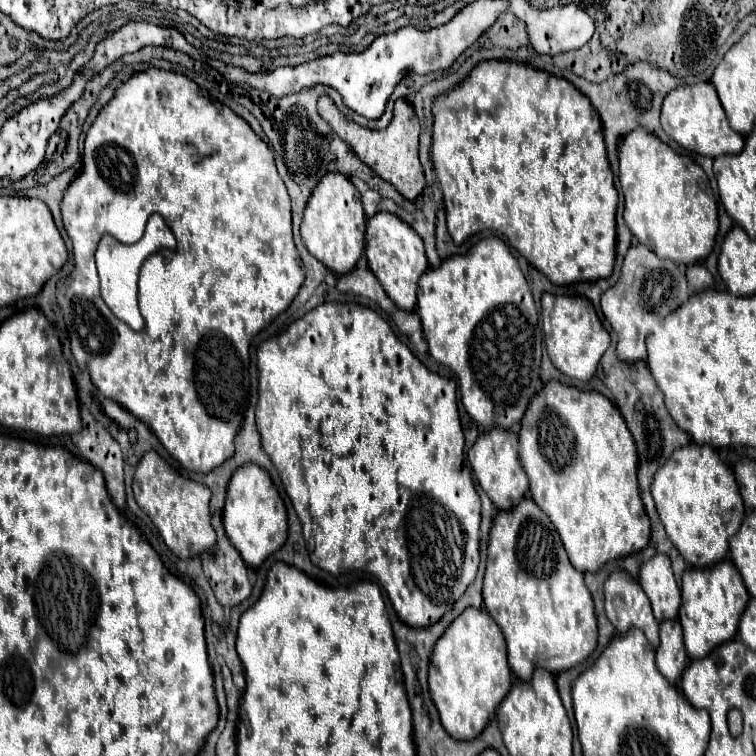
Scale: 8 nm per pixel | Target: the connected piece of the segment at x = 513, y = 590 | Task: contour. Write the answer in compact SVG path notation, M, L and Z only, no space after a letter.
M523 498L511 510L497 512L493 520L487 548L487 570L483 580L483 604L489 616L501 626L501 632L507 640L509 666L519 680L529 680L535 668L545 668L551 674L565 672L587 660L587 656L597 646L597 620L591 594L583 584L583 574L571 566L551 520L531 498Z

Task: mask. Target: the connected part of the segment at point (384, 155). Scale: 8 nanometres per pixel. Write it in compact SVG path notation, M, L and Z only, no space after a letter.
M321 96L317 100L317 110L319 110L321 118L333 126L333 130L341 136L341 140L349 142L349 146L355 150L355 154L375 174L379 174L383 180L393 184L399 194L403 194L407 200L415 200L421 194L421 190L425 186L425 176L423 176L423 168L419 164L419 152L417 152L419 120L415 116L413 106L407 100L399 98L395 102L393 120L385 130L369 130L369 128L355 124L353 120L347 120L347 116L335 106L335 102L329 96Z

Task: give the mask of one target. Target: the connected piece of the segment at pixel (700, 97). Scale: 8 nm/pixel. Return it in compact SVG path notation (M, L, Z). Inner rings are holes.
M711 82L683 84L671 90L661 108L661 126L663 130L685 150L703 154L703 156L721 156L721 154L739 154L743 150L743 136L737 134L723 112L723 106L717 98L717 92Z

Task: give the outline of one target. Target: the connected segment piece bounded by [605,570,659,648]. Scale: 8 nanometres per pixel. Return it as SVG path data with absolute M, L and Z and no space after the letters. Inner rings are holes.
M625 570L613 572L605 582L605 612L621 634L635 626L643 630L653 648L659 646L659 622L651 612L651 602Z

